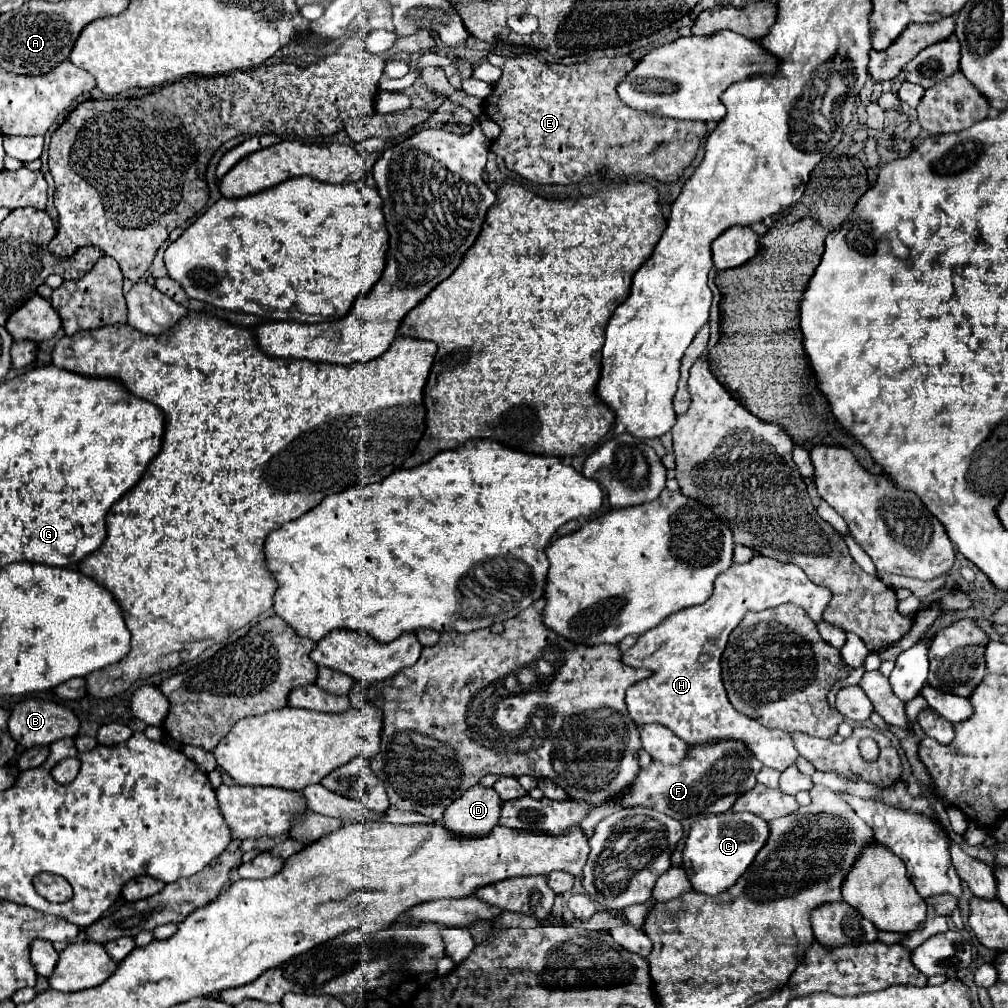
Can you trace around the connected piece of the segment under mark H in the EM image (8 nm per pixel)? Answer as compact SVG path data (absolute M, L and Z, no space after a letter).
M755 554L745 564L729 566L729 570L717 578L715 590L705 604L679 610L665 618L661 626L649 630L649 634L641 634L637 644L623 654L625 664L653 670L651 678L641 680L627 690L625 702L635 724L663 724L687 744L705 744L723 738L741 740L765 766L775 770L785 770L795 764L799 754L789 734L769 730L731 706L721 682L719 662L729 634L747 612L761 612L787 602L801 606L815 622L819 622L829 602L829 590L815 586L795 564Z

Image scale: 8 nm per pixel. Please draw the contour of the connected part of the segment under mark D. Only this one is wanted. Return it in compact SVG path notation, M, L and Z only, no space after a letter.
M475 784L445 810L443 826L449 830L453 828L457 836L477 838L489 834L491 828L499 824L501 806L503 800L495 788Z

